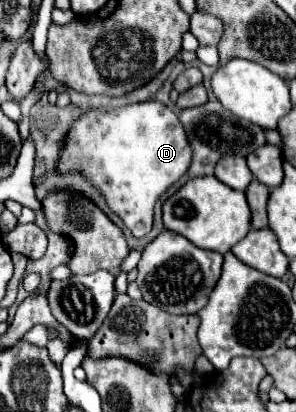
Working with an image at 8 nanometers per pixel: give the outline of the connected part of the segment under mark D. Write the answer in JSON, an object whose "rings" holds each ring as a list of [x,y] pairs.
{"rings":[[[148,101],[124,105],[110,113],[84,113],[68,133],[58,169],[82,169],[102,189],[108,205],[126,227],[136,237],[144,237],[152,229],[156,201],[190,169],[190,163],[192,147],[176,113],[160,101]]]}

